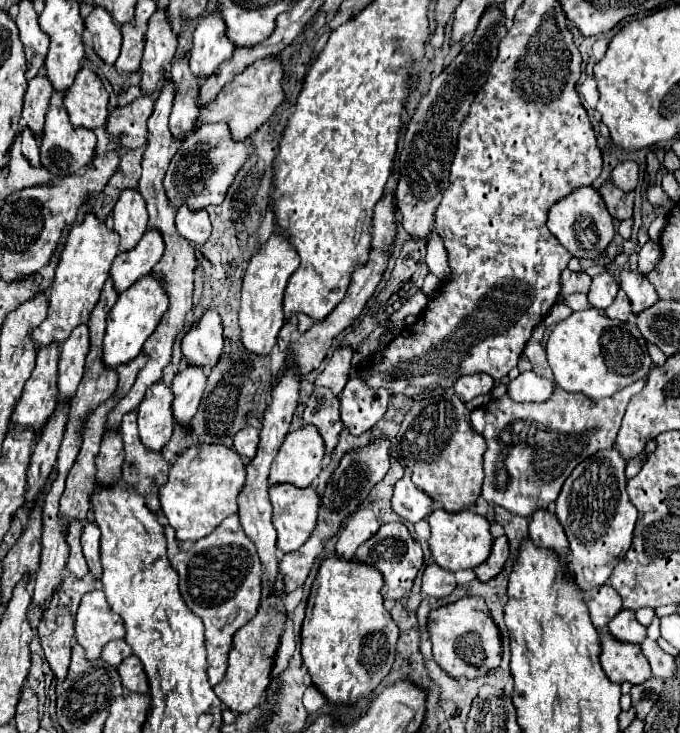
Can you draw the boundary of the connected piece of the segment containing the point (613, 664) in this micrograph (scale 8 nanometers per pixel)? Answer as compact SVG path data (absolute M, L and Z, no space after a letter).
M601 631L601 665L605 675L613 683L629 681L639 685L651 677L649 661L641 651L641 645L615 639L611 633Z

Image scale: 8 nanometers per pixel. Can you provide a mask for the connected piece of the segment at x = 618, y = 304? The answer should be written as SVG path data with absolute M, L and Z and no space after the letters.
M619 289L615 301L605 311L605 315L611 319L619 319L619 321L627 321L631 317L631 303L629 303L629 297L623 293L623 289Z

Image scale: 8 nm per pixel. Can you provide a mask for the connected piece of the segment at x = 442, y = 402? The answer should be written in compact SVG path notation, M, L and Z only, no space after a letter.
M437 389L411 399L409 411L397 433L397 457L407 471L411 471L413 483L447 513L471 509L481 497L485 451L485 437L471 429L469 411L451 389Z

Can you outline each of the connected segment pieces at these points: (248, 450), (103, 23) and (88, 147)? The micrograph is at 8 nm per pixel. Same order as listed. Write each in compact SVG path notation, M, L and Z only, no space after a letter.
M245 427L241 429L235 437L233 437L233 449L243 455L253 459L255 451L257 451L257 443L259 443L259 431L253 427Z
M95 5L85 19L87 31L93 35L93 49L105 63L115 63L121 51L121 31L111 13L101 5Z
M49 107L43 137L41 137L41 147L39 147L41 165L57 175L73 175L73 173L81 171L87 163L91 163L93 151L95 151L95 141L97 141L97 137L91 129L71 125L65 107Z

